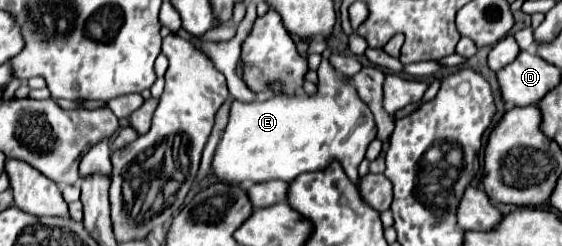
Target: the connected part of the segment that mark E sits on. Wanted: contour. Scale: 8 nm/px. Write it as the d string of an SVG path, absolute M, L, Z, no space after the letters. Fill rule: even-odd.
M321 60L315 94L275 94L253 104L233 100L223 140L219 140L213 158L213 170L225 182L291 182L303 172L323 170L337 160L345 174L357 182L357 168L375 136L373 112L359 100L355 88L345 84L327 60Z

